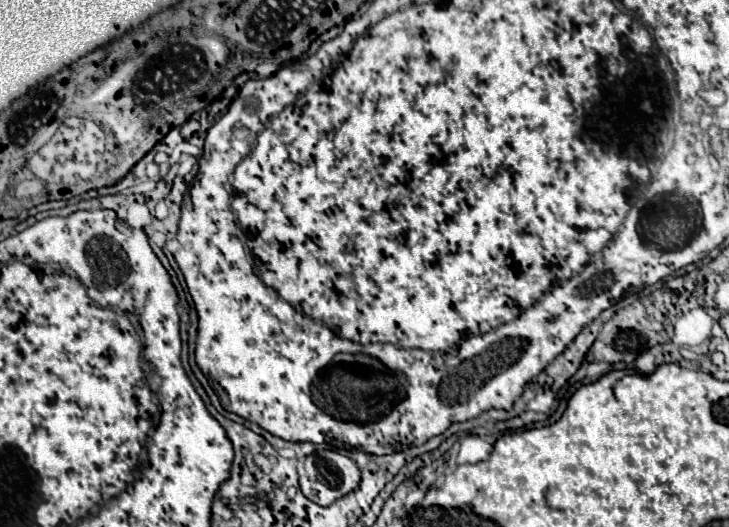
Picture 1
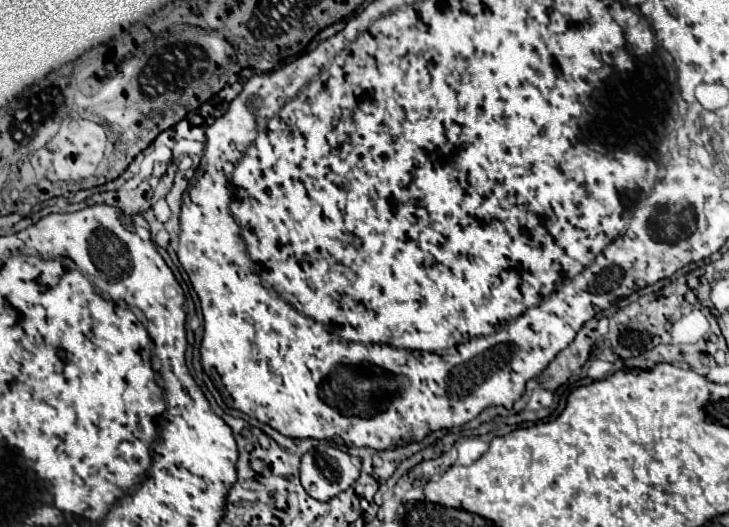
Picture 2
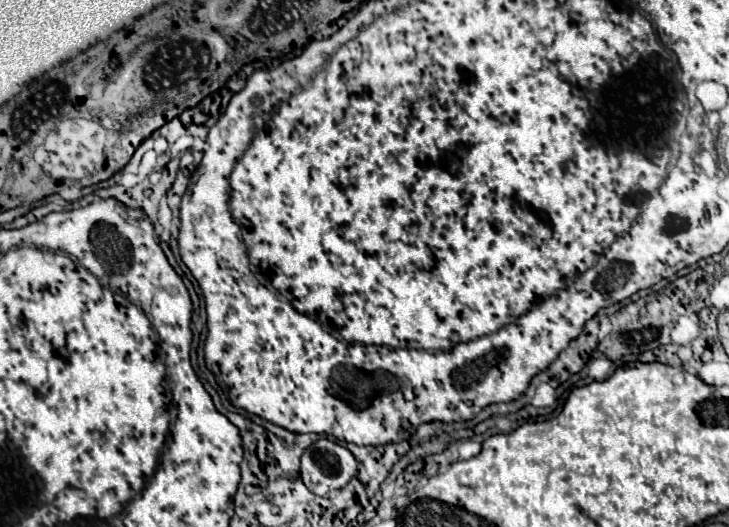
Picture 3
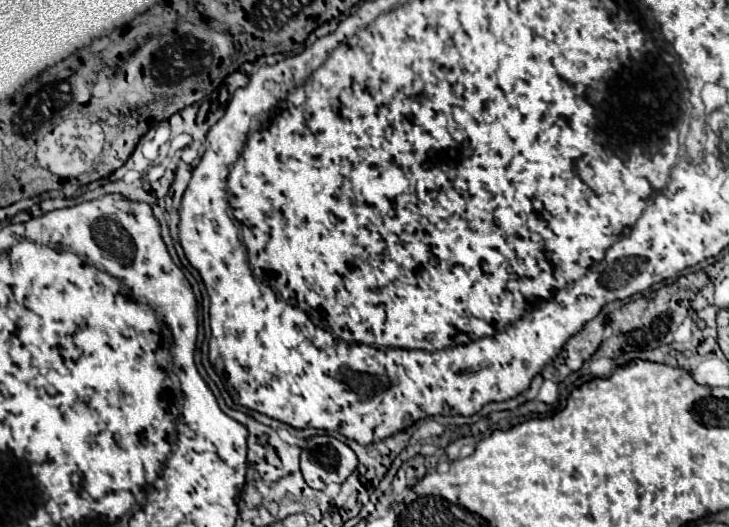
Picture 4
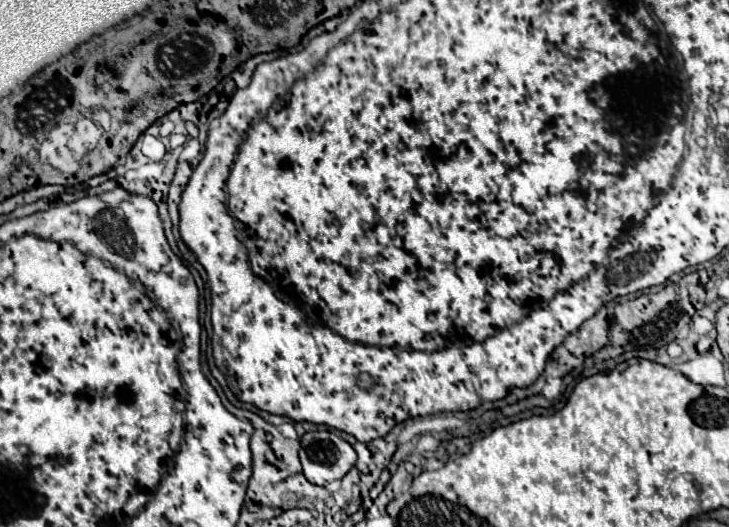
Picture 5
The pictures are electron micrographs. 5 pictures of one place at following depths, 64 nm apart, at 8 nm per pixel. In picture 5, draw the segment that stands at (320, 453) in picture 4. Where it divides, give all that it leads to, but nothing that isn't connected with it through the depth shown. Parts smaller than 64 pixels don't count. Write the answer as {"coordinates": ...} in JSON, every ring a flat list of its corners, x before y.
{"coordinates":[[314,430,314,432,306,432,300,438,300,462,304,468,304,476,318,486,326,486,332,480,340,480,356,462,356,452,354,448,342,440,340,436,336,436,330,430]]}

